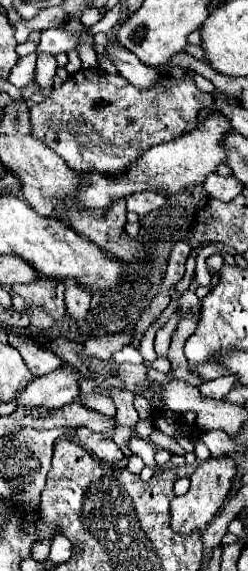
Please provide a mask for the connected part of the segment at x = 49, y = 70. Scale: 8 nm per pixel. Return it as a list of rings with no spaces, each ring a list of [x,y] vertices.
[[[39,54],[37,56],[37,68],[35,68],[35,82],[41,88],[51,88],[53,84],[53,76],[57,70],[57,60],[53,54]]]

